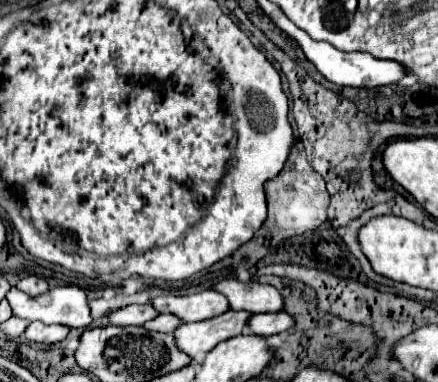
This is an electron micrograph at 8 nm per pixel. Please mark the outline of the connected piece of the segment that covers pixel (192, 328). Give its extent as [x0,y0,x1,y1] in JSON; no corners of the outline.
[174,310,250,364]

